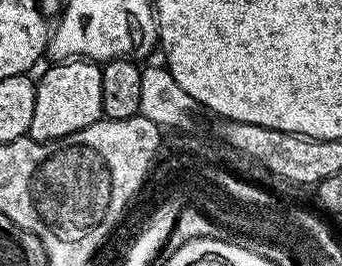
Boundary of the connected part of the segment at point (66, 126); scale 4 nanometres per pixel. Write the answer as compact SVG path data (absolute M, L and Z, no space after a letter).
M70 58L54 65L42 74L41 80L36 81L35 112L27 136L40 144L48 140L61 140L102 119L102 65L84 58Z

